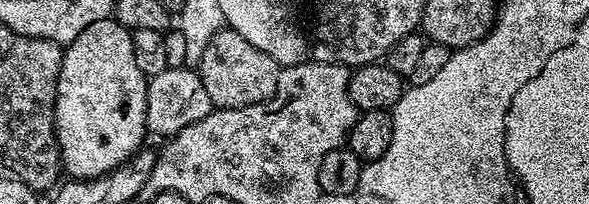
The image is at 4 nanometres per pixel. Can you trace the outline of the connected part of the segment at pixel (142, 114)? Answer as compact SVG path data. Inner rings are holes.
M106 18L92 22L70 44L64 45L55 98L57 145L61 151L61 166L66 177L74 180L94 180L123 162L127 162L146 143L147 77L135 66L133 34L118 20Z

